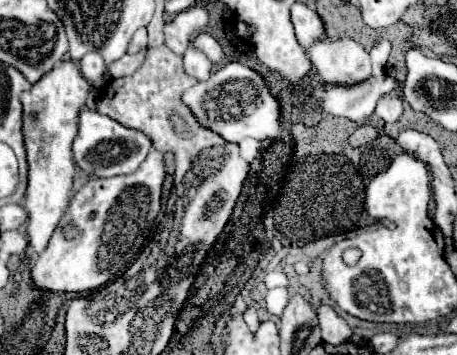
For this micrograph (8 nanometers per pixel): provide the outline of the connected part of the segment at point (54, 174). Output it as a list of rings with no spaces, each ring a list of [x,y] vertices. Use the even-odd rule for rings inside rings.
[[[59,61],[59,65],[43,75],[43,81],[35,83],[31,91],[21,95],[23,103],[23,135],[27,145],[27,161],[29,161],[29,187],[25,193],[23,207],[29,213],[29,245],[31,253],[41,253],[51,239],[59,219],[63,217],[73,189],[75,161],[71,153],[71,141],[77,133],[77,115],[85,105],[89,95],[89,81],[81,75],[79,67],[71,61]]]

